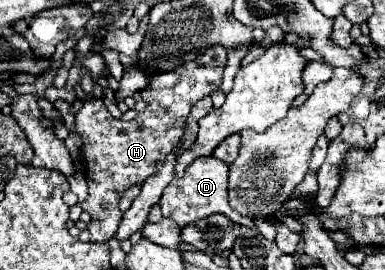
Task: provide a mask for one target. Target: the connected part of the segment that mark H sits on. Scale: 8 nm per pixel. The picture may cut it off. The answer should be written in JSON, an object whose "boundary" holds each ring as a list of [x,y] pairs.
{"boundary":[[[209,46],[197,60],[177,66],[173,72],[157,74],[151,80],[153,83],[150,82],[149,86],[140,91],[142,99],[147,103],[145,110],[149,111],[139,112],[135,120],[129,122],[115,120],[99,100],[85,102],[83,108],[75,114],[75,132],[83,140],[81,152],[89,184],[89,196],[81,204],[81,208],[91,216],[91,222],[87,224],[91,234],[89,242],[109,242],[115,236],[123,216],[119,210],[119,198],[131,184],[145,182],[145,178],[155,172],[157,162],[165,160],[165,156],[175,150],[191,106],[221,86],[225,64],[225,48]]]}

